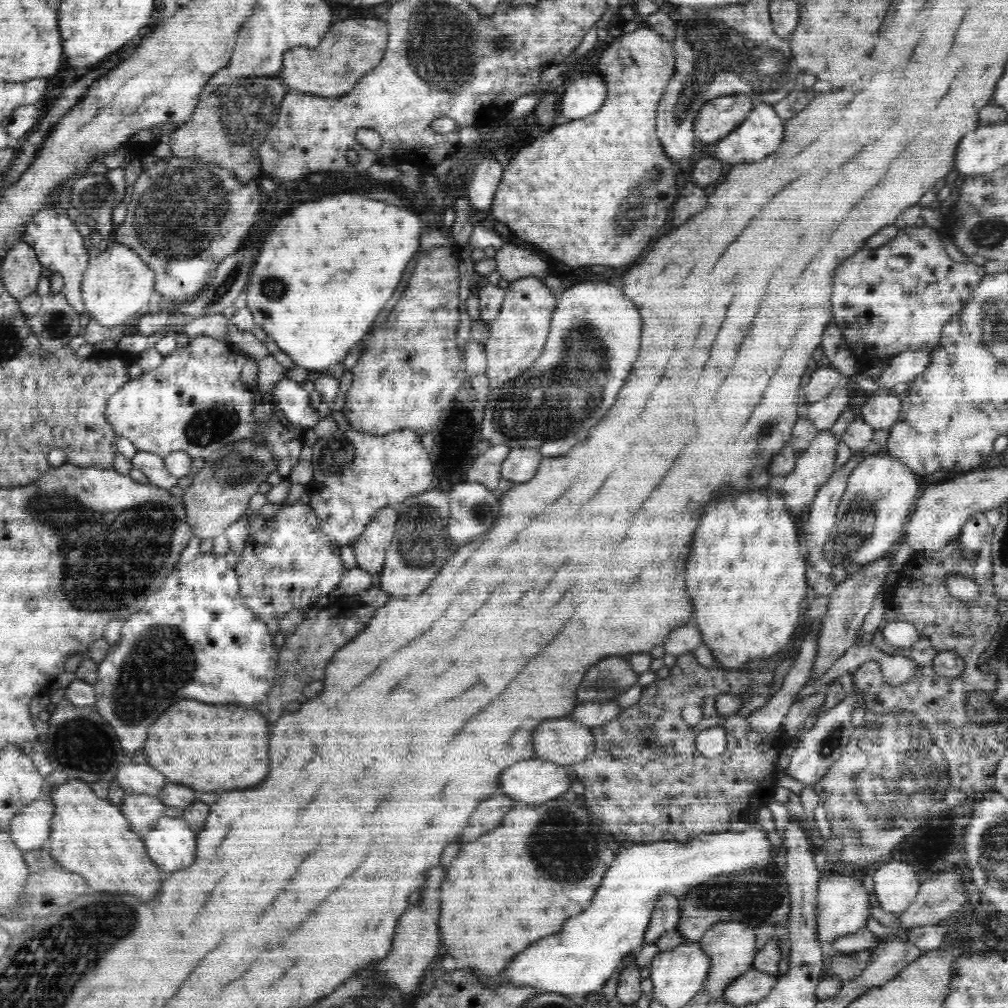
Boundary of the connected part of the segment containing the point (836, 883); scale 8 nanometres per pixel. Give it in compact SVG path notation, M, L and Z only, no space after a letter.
M823 876L817 888L817 933L820 945L833 944L838 936L852 934L859 928L866 926L870 918L870 893L863 887L862 879L858 877L845 876L838 877Z

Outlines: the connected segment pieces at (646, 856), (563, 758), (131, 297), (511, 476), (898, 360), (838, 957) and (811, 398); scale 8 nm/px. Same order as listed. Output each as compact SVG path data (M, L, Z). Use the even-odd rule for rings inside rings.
M748 826L748 830L744 830L744 832L718 832L718 833L706 833L702 832L702 834L698 834L697 836L690 836L688 840L662 840L658 842L648 842L648 843L638 843L638 846L630 846L624 847L624 850L617 848L620 854L617 854L614 862L610 864L610 868L608 868L608 872L604 874L604 878L602 879L602 884L600 884L600 888L596 890L594 894L594 898L592 898L590 902L590 906L584 909L582 914L578 914L578 916L574 916L574 918L570 918L570 920L566 920L566 924L562 926L562 930L560 932L556 932L554 936L548 936L546 940L538 940L538 944L532 944L530 948L526 948L526 952L522 952L522 956L518 956L518 960L514 960L514 964L510 964L510 972L501 972L502 976L496 975L496 978L485 977L481 975L480 972L474 972L474 968L470 968L475 976L478 977L480 984L484 984L486 988L495 988L498 984L514 984L517 985L518 988L524 988L524 986L532 986L532 988L542 988L542 992L558 992L558 994L576 994L578 997L589 995L590 993L600 992L603 986L607 986L612 984L615 980L615 977L618 973L618 968L622 962L622 958L626 956L630 952L637 952L640 947L645 944L645 932L648 928L648 924L650 922L650 915L653 914L653 908L656 904L656 900L660 898L660 896L664 894L674 895L675 897L681 898L682 895L688 895L690 891L698 888L698 886L705 884L708 880L714 878L718 875L726 875L736 870L748 870L748 868L756 868L756 866L764 866L766 862L768 862L768 858L770 858L770 854L772 854L772 846L770 846L770 842L768 842L768 838L766 838L766 834L758 828L758 830L752 830Z
M570 716L546 720L534 730L533 748L533 758L571 766L594 753L593 728L580 725Z
M114 241L99 256L89 260L82 281L82 297L90 318L104 326L129 322L135 314L147 310L154 292L155 273L140 256Z
M513 448L500 466L500 477L522 484L538 472L538 466L544 458L540 448Z
M907 350L890 358L883 374L876 380L881 387L892 391L896 383L909 384L928 369L930 352L928 350Z
M886 935L885 938L877 938L876 943L872 947L865 948L864 951L858 951L850 955L836 954L824 959L822 975L835 976L842 985L856 980L862 974L862 970L870 964L870 960L872 960L870 954L876 950L876 946L880 946L880 942L886 942L890 938L898 938L898 936Z
M831 364L814 370L808 384L802 387L802 401L804 403L815 403L824 400L834 388L842 388L851 381L850 378L840 374Z

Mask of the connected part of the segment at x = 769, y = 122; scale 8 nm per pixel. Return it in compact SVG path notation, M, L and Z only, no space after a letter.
M759 101L740 126L712 146L711 156L722 160L722 164L742 164L746 160L762 160L762 156L768 156L770 152L774 152L774 148L778 148L784 138L784 122L778 118L772 106L774 105Z

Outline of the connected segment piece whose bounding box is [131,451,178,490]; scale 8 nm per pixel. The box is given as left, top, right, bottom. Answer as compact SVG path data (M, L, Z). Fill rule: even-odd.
M138 451L131 459L133 467L144 473L147 482L168 490L178 484L178 478L172 476L165 465L165 460L153 452Z

